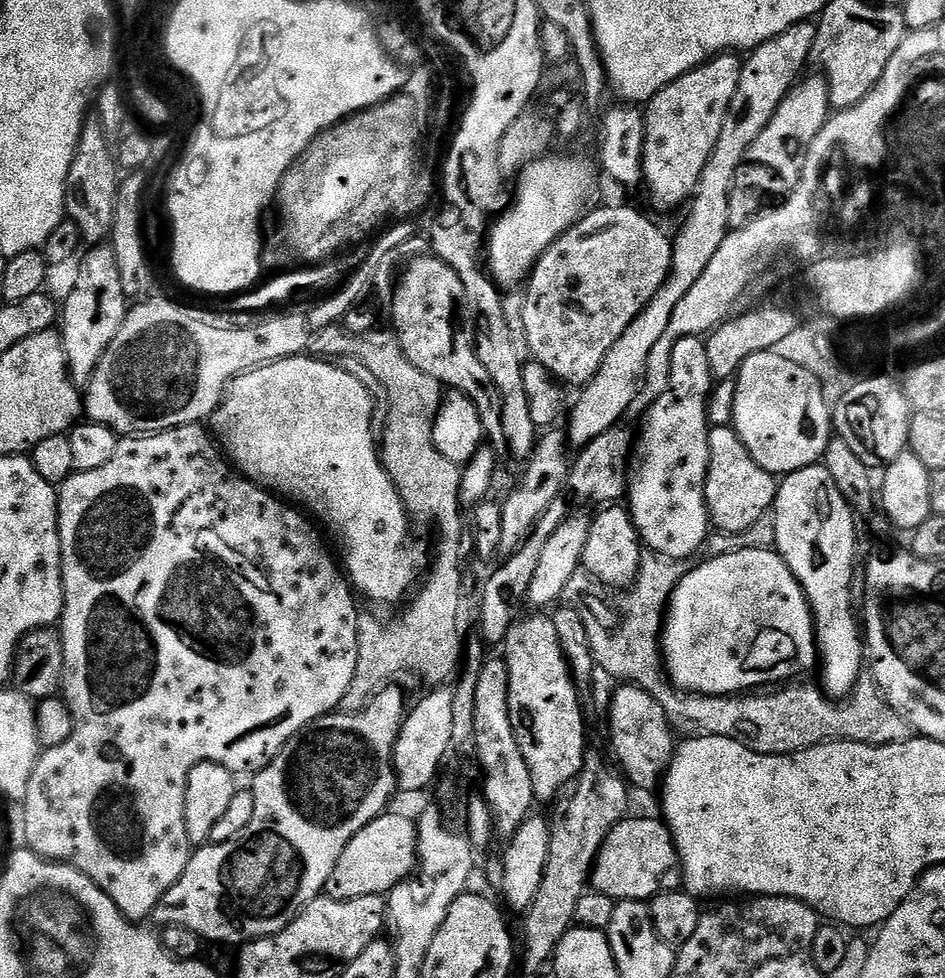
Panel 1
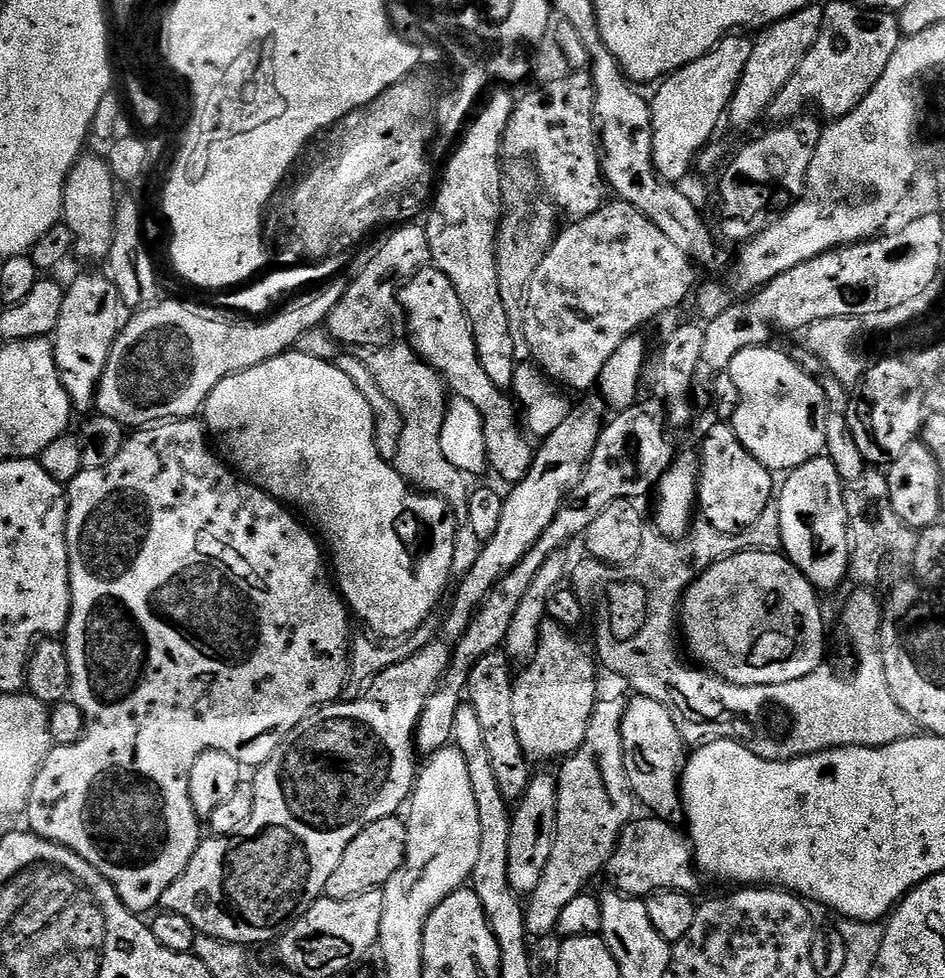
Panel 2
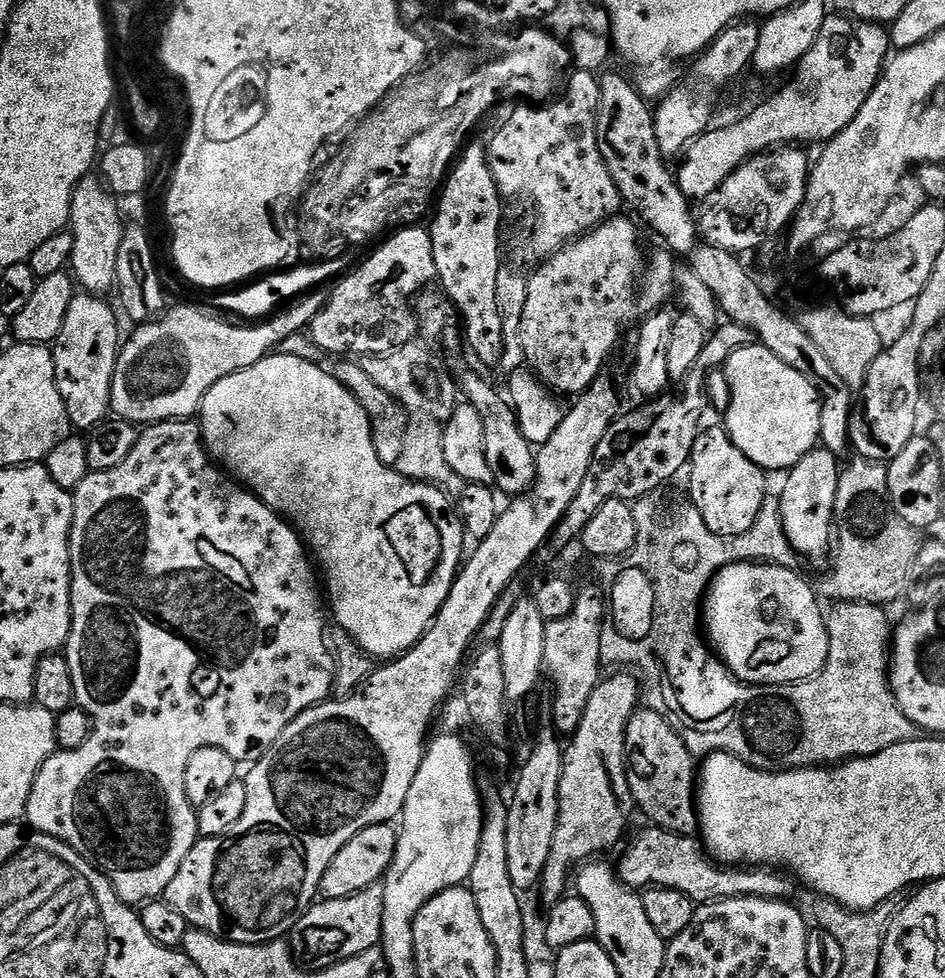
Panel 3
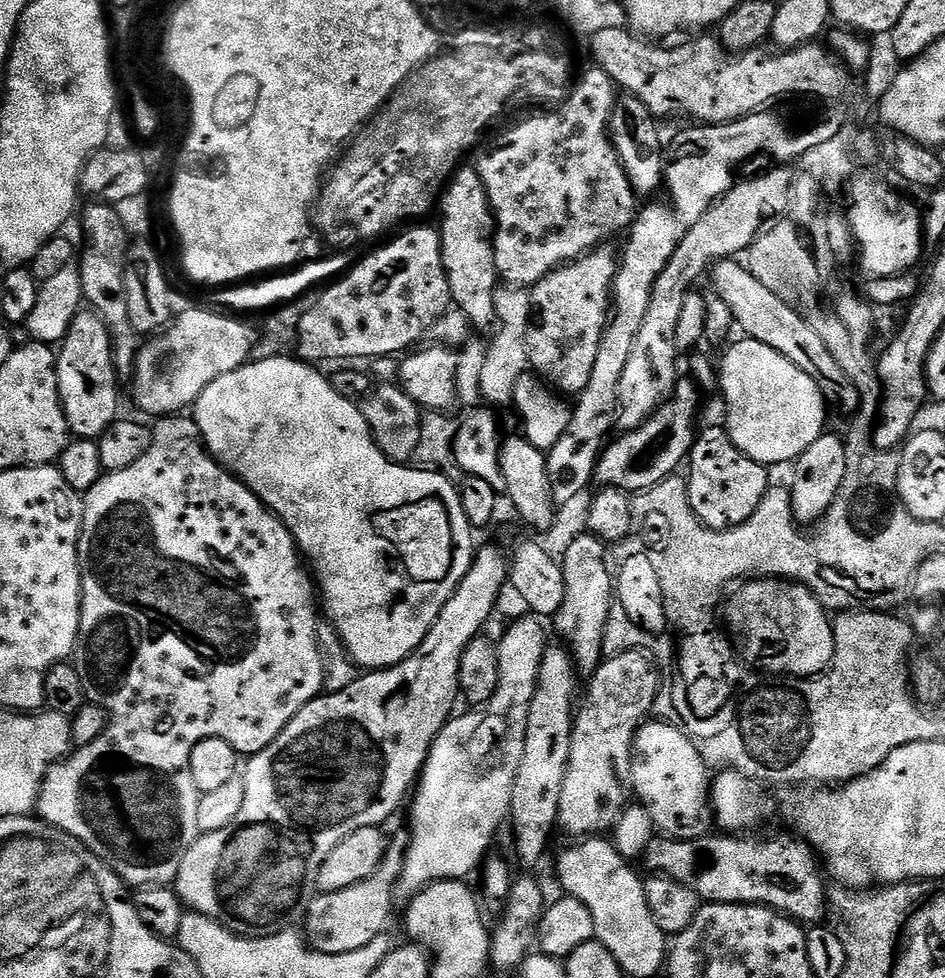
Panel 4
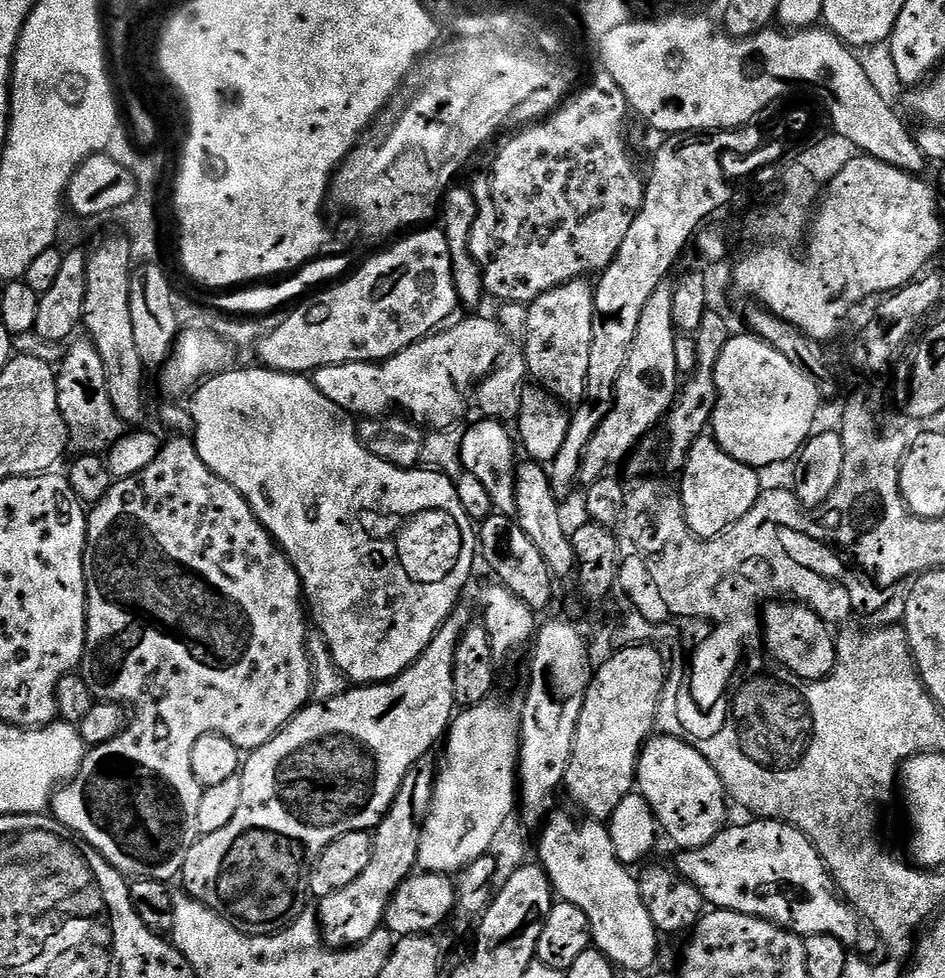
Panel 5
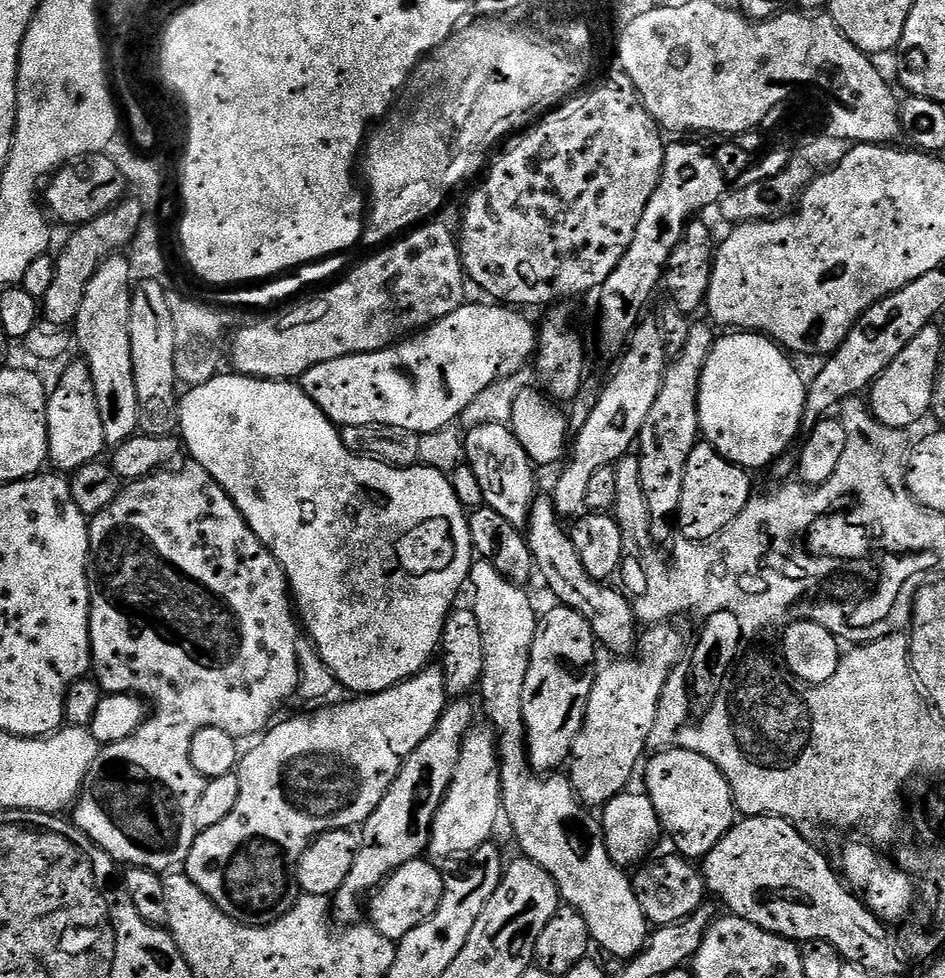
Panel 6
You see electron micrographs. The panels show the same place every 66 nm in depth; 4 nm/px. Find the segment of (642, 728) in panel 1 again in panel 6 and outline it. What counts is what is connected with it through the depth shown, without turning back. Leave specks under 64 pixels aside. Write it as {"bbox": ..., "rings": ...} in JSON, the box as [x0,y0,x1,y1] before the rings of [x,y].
{"bbox":[643,747,736,862],"rings":[[[671,747],[649,762],[643,791],[660,815],[661,829],[672,839],[676,847],[673,849],[693,862],[700,862],[736,823],[736,803],[726,778],[710,758],[689,748]]]}

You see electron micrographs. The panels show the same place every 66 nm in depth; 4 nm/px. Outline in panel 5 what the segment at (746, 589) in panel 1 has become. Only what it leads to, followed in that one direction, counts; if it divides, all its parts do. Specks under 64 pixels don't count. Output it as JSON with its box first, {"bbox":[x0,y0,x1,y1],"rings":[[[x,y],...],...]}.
{"bbox":[762,602,836,680],"rings":[[[769,602],[762,608],[762,639],[771,659],[789,668],[802,680],[821,680],[835,666],[836,640],[833,629],[813,608],[799,602]]]}

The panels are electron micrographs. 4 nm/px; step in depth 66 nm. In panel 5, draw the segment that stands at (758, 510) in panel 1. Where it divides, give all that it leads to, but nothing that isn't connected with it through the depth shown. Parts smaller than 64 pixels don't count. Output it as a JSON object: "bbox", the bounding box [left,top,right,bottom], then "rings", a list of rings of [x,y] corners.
{"bbox":[678,434,762,540],"rings":[[[708,434],[698,437],[690,446],[682,475],[678,495],[680,505],[684,507],[686,526],[702,540],[720,536],[734,526],[738,518],[746,518],[754,502],[762,499],[761,473],[726,454],[726,450],[722,450],[722,446]]]}

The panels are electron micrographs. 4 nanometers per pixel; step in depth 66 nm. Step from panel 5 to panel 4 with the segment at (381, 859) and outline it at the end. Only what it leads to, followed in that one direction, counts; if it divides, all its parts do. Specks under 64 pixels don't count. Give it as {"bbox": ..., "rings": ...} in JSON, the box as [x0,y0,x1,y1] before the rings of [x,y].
{"bbox":[302,839,407,954],"rings":[[[393,839],[388,845],[378,870],[374,870],[374,874],[370,874],[368,880],[358,882],[346,890],[338,890],[334,894],[317,895],[308,908],[308,915],[302,924],[302,932],[308,941],[308,946],[314,949],[315,952],[321,952],[322,954],[346,954],[354,950],[362,950],[362,946],[366,946],[366,942],[382,935],[387,929],[384,927],[388,924],[388,915],[392,912],[392,899],[397,899],[398,896],[396,883],[400,881],[402,866],[404,865],[404,854],[407,851],[407,839]]]}

